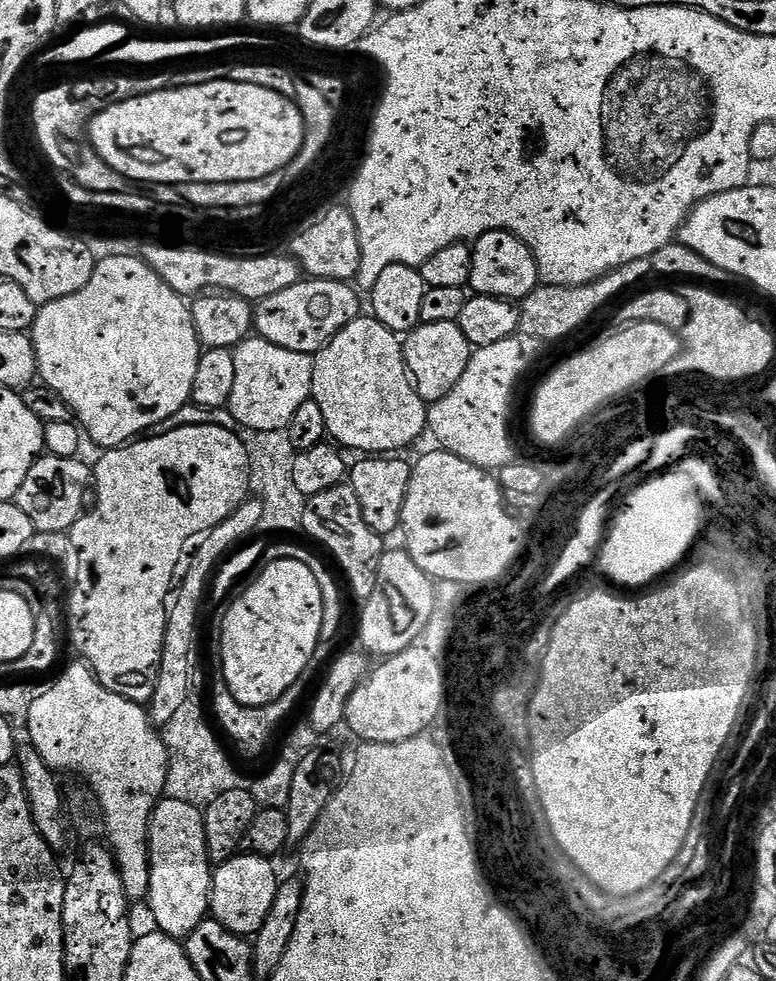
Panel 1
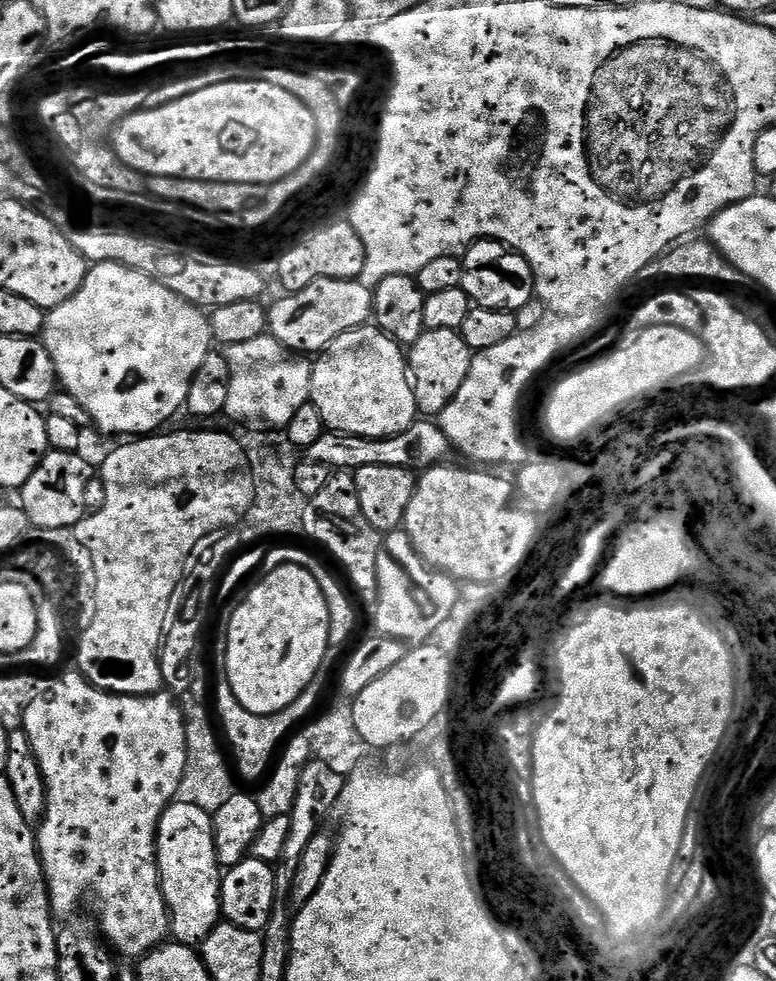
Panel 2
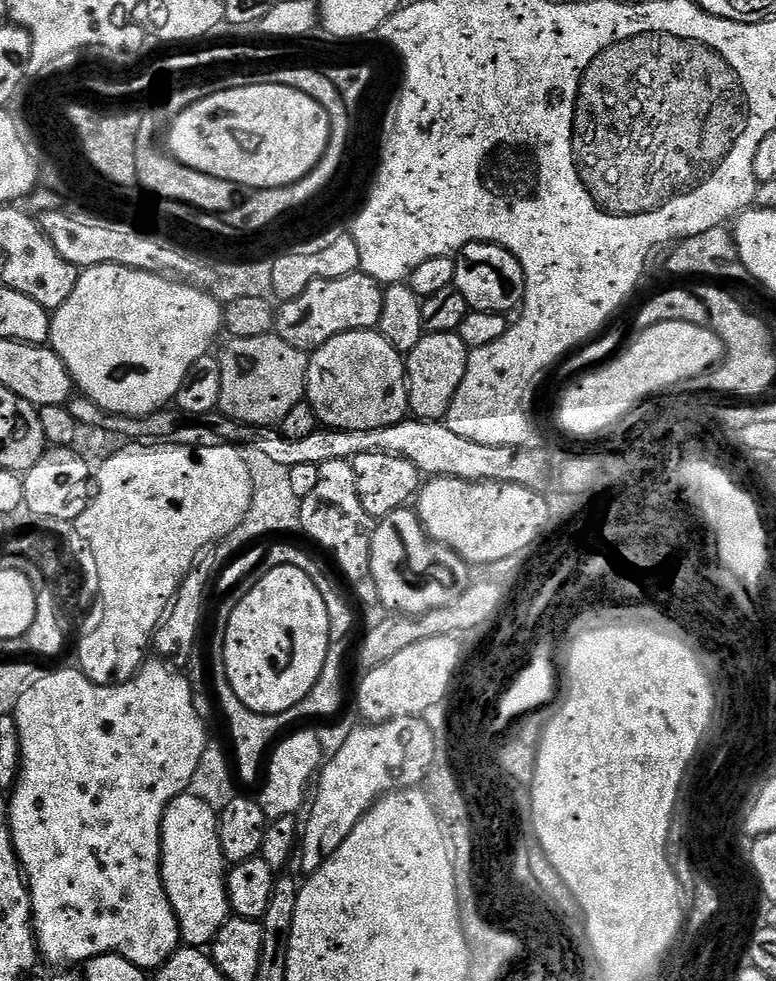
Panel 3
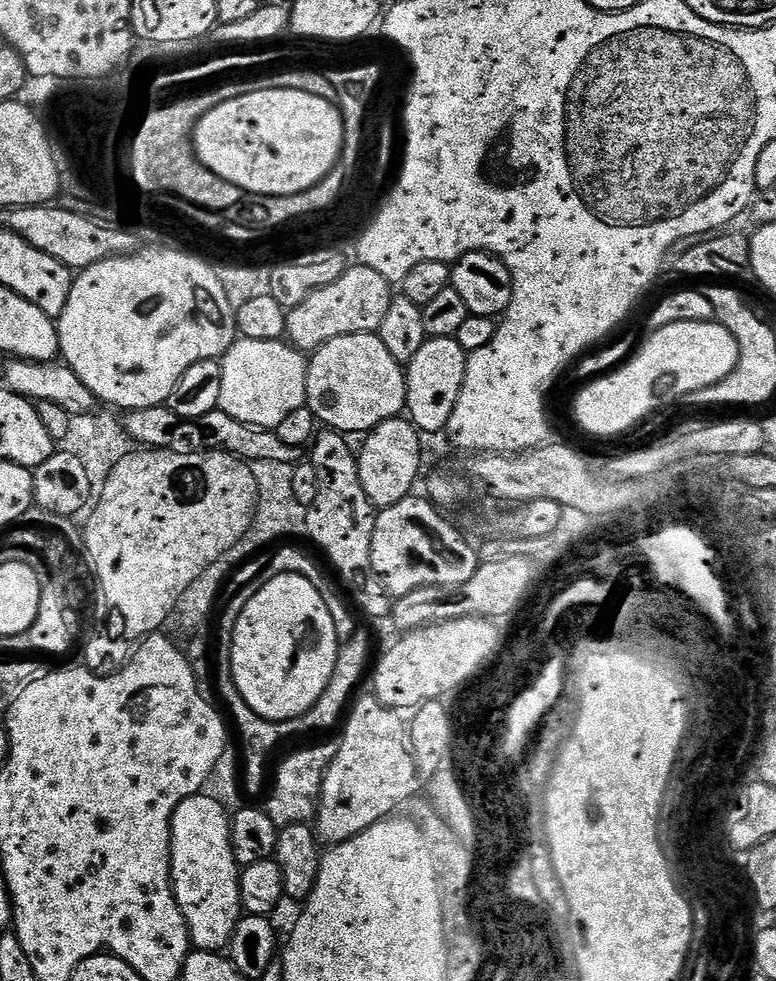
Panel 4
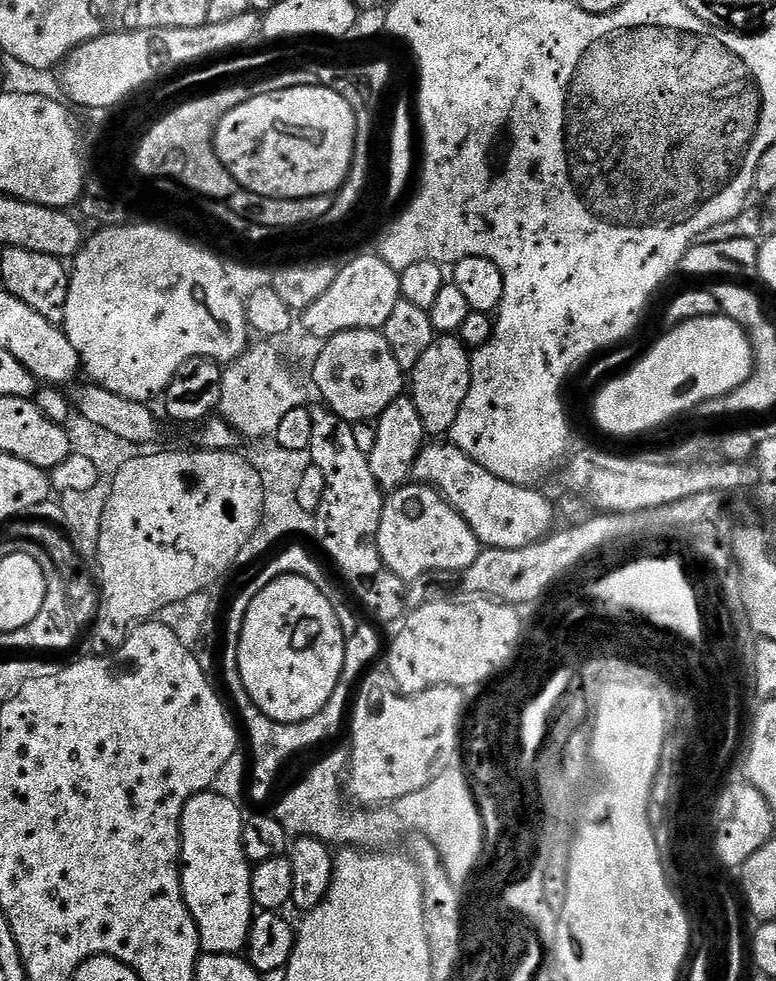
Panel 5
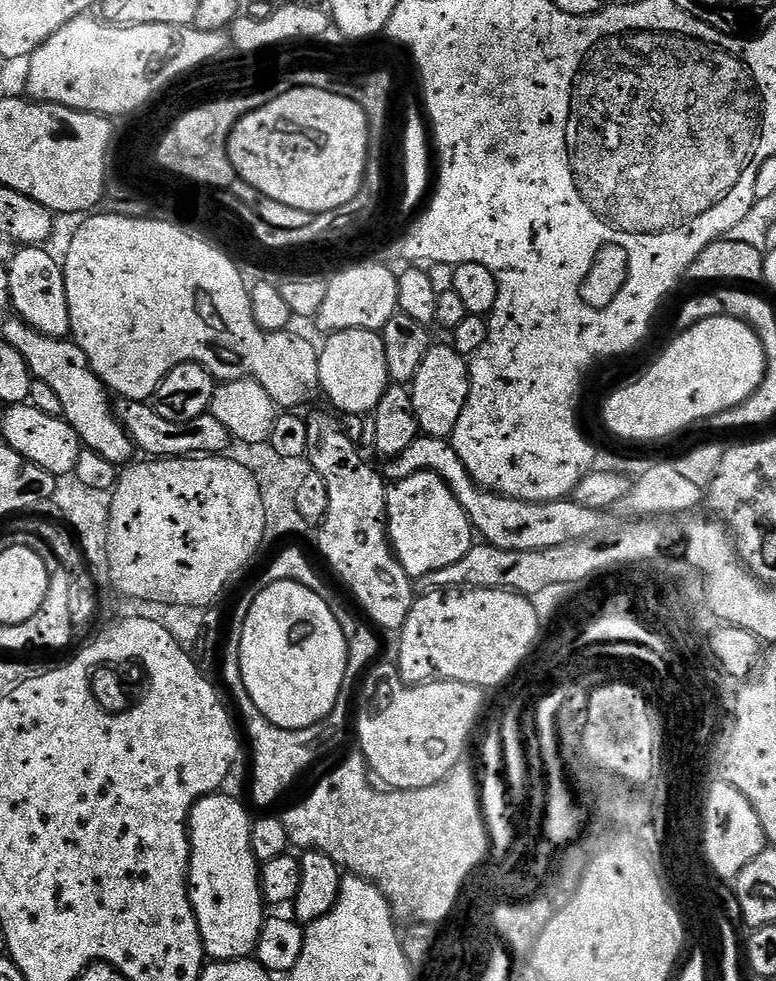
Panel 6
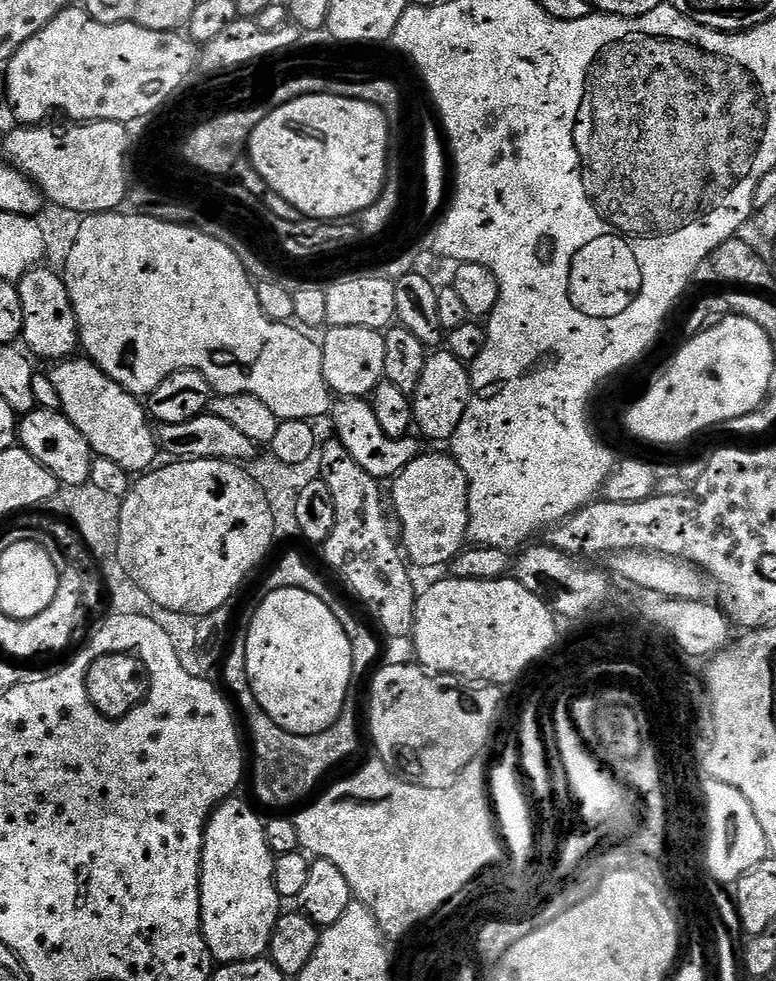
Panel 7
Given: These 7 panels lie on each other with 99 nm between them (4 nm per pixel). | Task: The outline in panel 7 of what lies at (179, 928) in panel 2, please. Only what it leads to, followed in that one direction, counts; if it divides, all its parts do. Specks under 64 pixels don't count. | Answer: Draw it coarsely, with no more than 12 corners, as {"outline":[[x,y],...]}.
{"outline":[[222,801],[200,863],[221,965],[261,959],[282,901],[265,821]]}

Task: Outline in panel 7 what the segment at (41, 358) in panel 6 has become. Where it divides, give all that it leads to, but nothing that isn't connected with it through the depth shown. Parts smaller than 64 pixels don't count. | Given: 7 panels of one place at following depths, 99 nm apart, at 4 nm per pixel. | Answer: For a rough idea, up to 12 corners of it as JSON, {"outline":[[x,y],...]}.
{"outline":[[87,358],[53,363],[60,411],[129,474],[157,463],[145,405]]}

